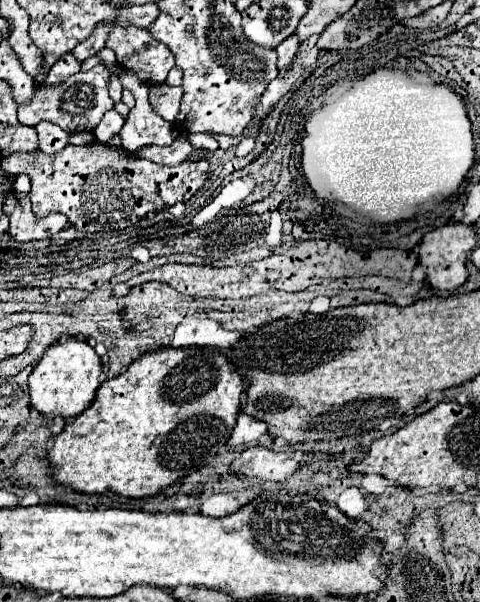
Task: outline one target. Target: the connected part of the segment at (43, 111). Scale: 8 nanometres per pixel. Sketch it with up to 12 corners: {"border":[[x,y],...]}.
{"border":[[106,66],[58,86],[34,86],[18,108],[24,126],[42,120],[92,132],[114,108]]}

